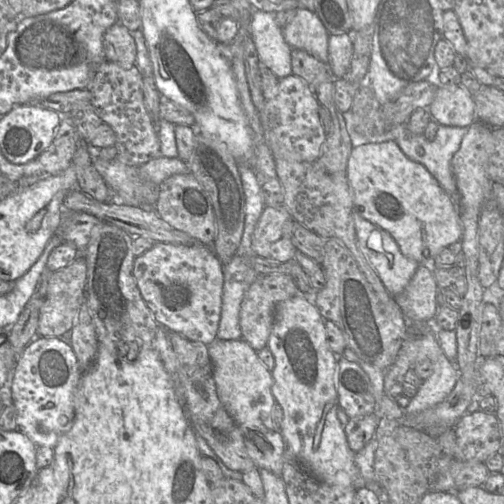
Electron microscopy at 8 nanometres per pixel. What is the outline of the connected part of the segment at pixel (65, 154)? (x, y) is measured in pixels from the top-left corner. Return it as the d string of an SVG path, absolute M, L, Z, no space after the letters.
M62 115L53 141L34 160L40 162L44 173L58 174L71 165L79 141L80 136L72 119L68 115Z

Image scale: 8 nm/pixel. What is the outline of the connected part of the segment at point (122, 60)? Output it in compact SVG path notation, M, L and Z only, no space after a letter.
M119 22L110 26L103 37L105 59L125 69L136 67L137 48L133 35Z

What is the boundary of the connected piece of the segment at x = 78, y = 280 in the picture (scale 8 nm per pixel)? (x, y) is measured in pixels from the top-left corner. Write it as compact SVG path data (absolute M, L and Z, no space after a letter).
M83 253L66 267L50 273L43 305L40 309L37 335L60 337L71 331L79 308L85 300L87 264Z

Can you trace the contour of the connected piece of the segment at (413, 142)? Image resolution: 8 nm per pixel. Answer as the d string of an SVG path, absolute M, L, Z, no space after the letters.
M351 107L344 114L347 130L350 134L352 146L360 146L363 144L380 143L384 141L394 141L400 147L402 152L412 161L419 162L435 177L440 186L450 196L454 205L456 205L456 212L459 214L459 194L456 188L454 176L452 173L451 161L455 153L459 150L462 139L466 134L468 127L455 127L438 125L437 134L434 140L428 141L423 134L413 134L406 123L394 126L388 132L382 135L364 136L357 134L353 127L353 114Z

